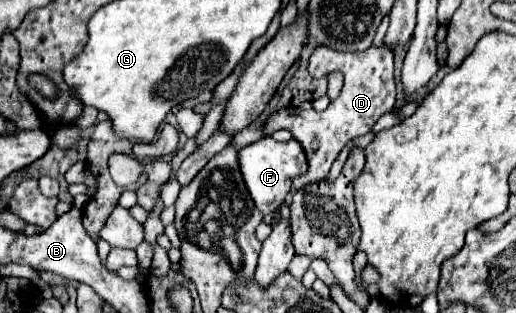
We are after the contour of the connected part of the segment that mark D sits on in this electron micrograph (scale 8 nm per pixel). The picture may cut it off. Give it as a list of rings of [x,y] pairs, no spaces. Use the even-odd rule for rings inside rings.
[[[316,46],[314,52],[310,54],[310,60],[308,60],[308,72],[310,74],[318,74],[318,76],[326,76],[330,72],[342,72],[344,74],[344,88],[340,92],[340,96],[336,100],[330,102],[330,106],[324,110],[324,112],[316,112],[316,110],[296,110],[296,108],[282,108],[278,110],[276,114],[272,114],[264,126],[264,136],[270,136],[274,130],[280,130],[280,128],[286,128],[292,132],[292,136],[302,144],[302,148],[306,150],[306,156],[308,156],[308,172],[294,178],[294,188],[302,188],[306,184],[312,184],[312,182],[322,182],[326,180],[328,176],[328,170],[332,166],[332,162],[336,160],[338,152],[344,148],[344,144],[352,138],[358,138],[358,136],[364,136],[372,130],[372,126],[376,124],[376,120],[384,114],[384,112],[390,112],[396,104],[396,82],[394,82],[394,54],[390,48],[386,46],[372,46],[364,52],[342,52],[342,50],[330,50],[330,46]],[[318,140],[318,150],[312,148],[312,142]]]

